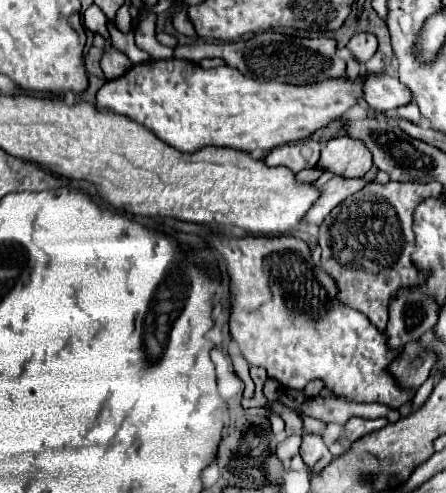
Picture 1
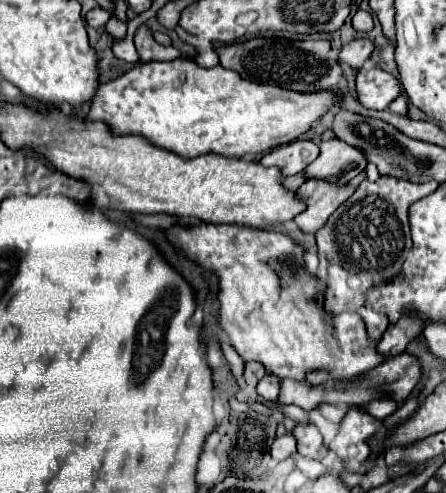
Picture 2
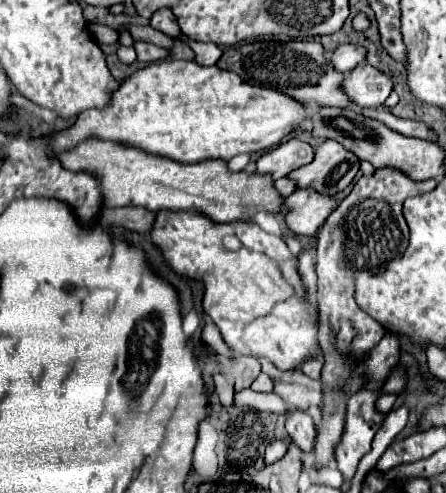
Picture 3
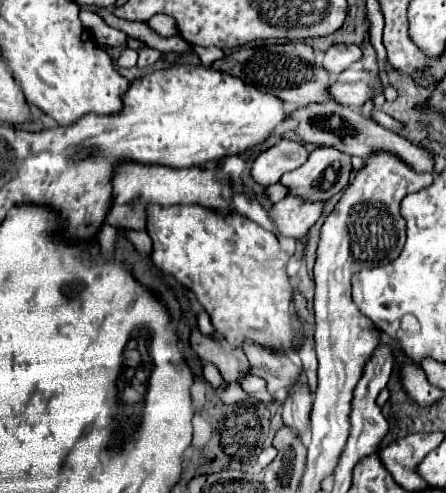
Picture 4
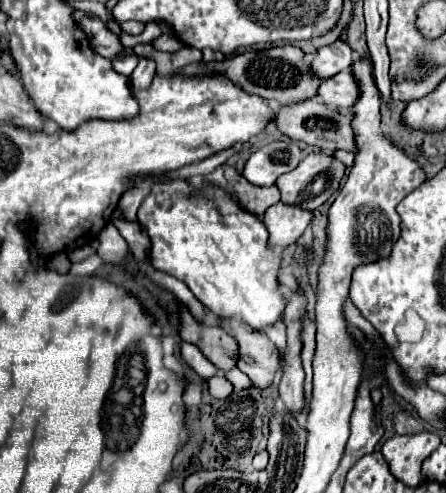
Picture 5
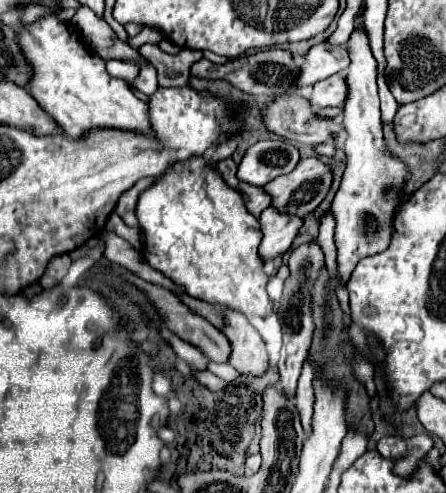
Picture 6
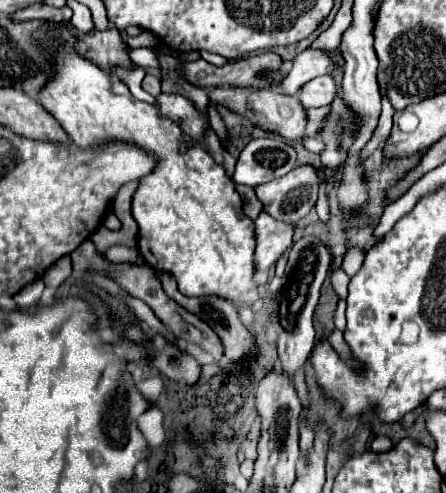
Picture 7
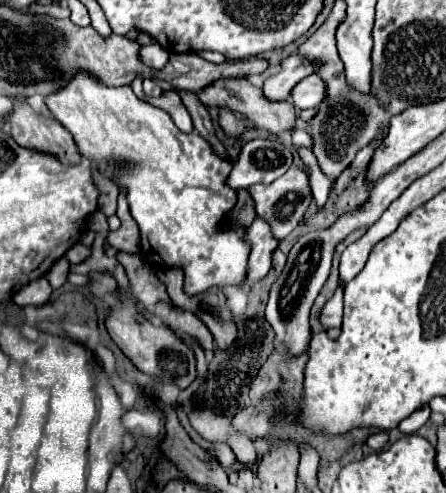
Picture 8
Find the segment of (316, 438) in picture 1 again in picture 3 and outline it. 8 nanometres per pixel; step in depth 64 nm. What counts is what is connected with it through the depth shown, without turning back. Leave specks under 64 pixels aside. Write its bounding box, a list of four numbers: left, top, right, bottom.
[286,408,316,452]

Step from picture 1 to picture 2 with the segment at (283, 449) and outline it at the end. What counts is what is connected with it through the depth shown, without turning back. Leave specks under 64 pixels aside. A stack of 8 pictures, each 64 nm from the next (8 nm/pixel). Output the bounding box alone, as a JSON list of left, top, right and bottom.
[270,434,296,462]

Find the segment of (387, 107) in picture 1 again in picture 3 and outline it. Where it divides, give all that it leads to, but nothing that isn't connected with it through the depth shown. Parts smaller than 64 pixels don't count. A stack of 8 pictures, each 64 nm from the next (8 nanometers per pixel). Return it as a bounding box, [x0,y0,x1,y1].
[342,64,392,108]

